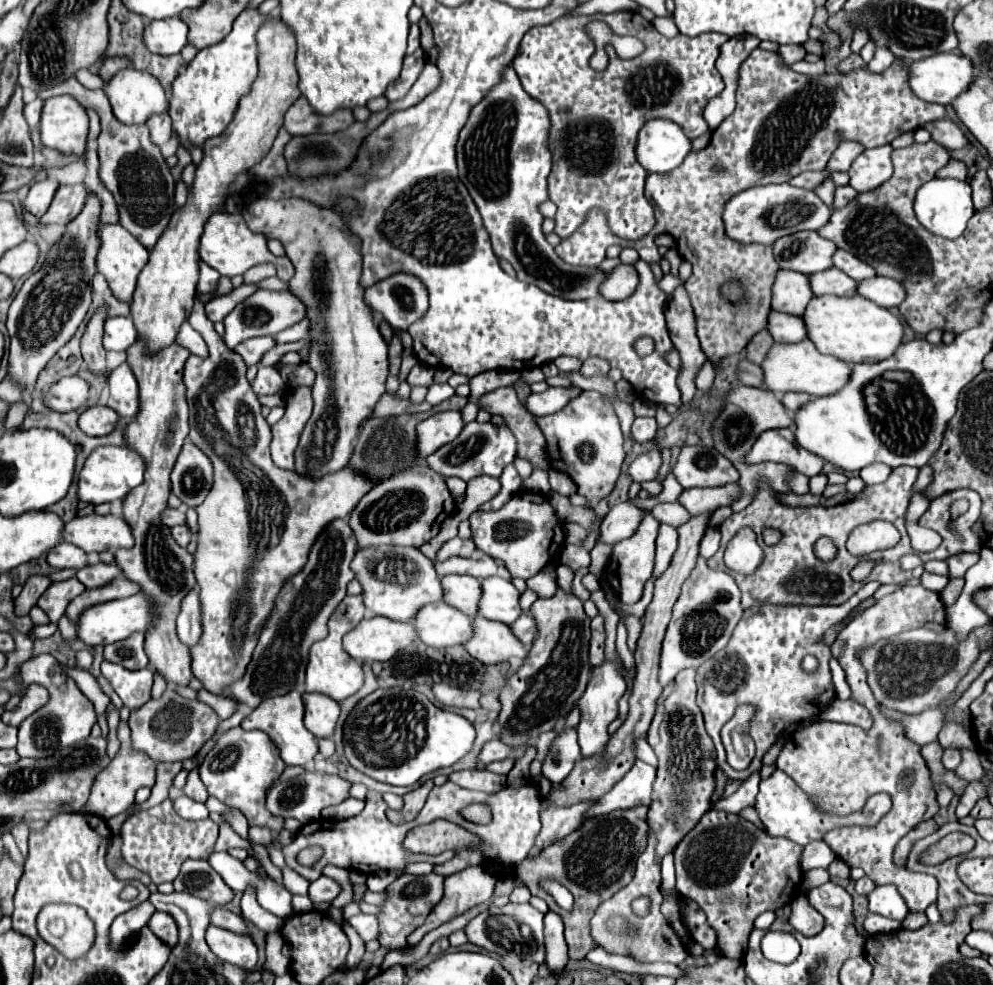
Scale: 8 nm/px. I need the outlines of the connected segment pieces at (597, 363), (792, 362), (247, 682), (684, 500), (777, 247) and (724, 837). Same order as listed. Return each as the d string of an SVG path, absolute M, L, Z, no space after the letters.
M594 357L594 359L586 359L584 361L584 365L580 367L580 373L584 375L584 377L596 377L596 375L604 375L604 373L608 373L608 363L604 361L604 359L598 359L598 357Z
M808 341L800 343L776 343L768 357L762 363L764 369L764 385L766 389L774 393L786 393L786 391L802 391L812 397L824 397L830 393L838 393L838 389L844 389L846 381L850 381L852 365L834 357L834 355L824 355L816 349L816 345Z
M336 519L316 537L304 569L284 581L280 595L276 597L274 609L266 619L264 629L260 631L252 663L248 665L244 677L228 685L224 689L224 695L230 695L236 701L254 709L266 697L286 695L288 691L304 689L304 673L310 647L314 641L326 637L326 621L334 613L338 603L346 597L346 585L354 579L354 571L350 569L354 553L356 537L346 519Z
M728 483L714 489L684 489L680 495L680 504L688 509L690 515L718 509L722 505L732 505L740 497L742 489L738 483Z
M798 231L778 239L772 249L780 269L812 275L832 267L832 257L838 247L816 231Z
M708 811L698 821L698 827L694 827L674 849L676 889L682 897L692 899L706 913L708 923L718 933L724 955L730 959L742 959L748 945L748 935L754 929L754 919L764 911L776 911L788 905L796 897L796 891L802 891L802 849L804 847L798 847L798 843L786 837L770 837L760 827L734 813Z

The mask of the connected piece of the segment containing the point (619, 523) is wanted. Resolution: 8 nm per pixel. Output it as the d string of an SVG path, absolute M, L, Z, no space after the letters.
M626 501L626 503L618 503L614 507L610 507L608 515L604 517L602 525L600 525L600 541L616 545L622 539L632 537L632 533L636 533L642 515L646 515L644 509L640 509L636 503Z

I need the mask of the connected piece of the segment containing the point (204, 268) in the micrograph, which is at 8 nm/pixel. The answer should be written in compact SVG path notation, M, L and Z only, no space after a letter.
M200 261L200 281L198 281L198 293L210 293L216 289L221 275L212 267Z

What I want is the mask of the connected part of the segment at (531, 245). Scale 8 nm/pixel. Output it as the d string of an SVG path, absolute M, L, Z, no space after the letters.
M508 65L502 71L500 83L494 85L488 91L488 95L478 105L472 107L468 121L460 131L460 137L456 143L456 161L458 161L460 181L468 187L468 191L482 215L482 221L490 235L494 253L498 257L504 257L508 263L512 263L520 281L532 283L532 285L544 289L546 293L552 293L562 299L602 297L600 285L602 285L602 281L606 281L608 273L600 271L598 267L588 267L588 271L584 271L580 267L566 265L566 261L562 261L556 255L554 247L546 241L546 237L542 233L544 217L538 211L538 205L548 201L548 181L546 179L548 179L550 167L552 167L552 161L550 161L552 155L548 151L548 135L546 135L548 129L550 129L548 111L542 105L538 105L538 101L532 99L522 89L514 67Z

